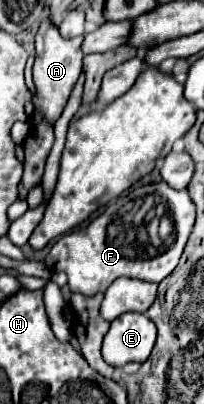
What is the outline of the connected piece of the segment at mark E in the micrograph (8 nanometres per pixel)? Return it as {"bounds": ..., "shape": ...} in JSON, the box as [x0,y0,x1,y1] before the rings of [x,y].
{"bounds":[103,313,157,367],"shape":[[[125,313],[111,321],[109,333],[103,339],[103,359],[113,367],[123,367],[129,361],[147,361],[155,345],[157,327],[143,313]]]}

